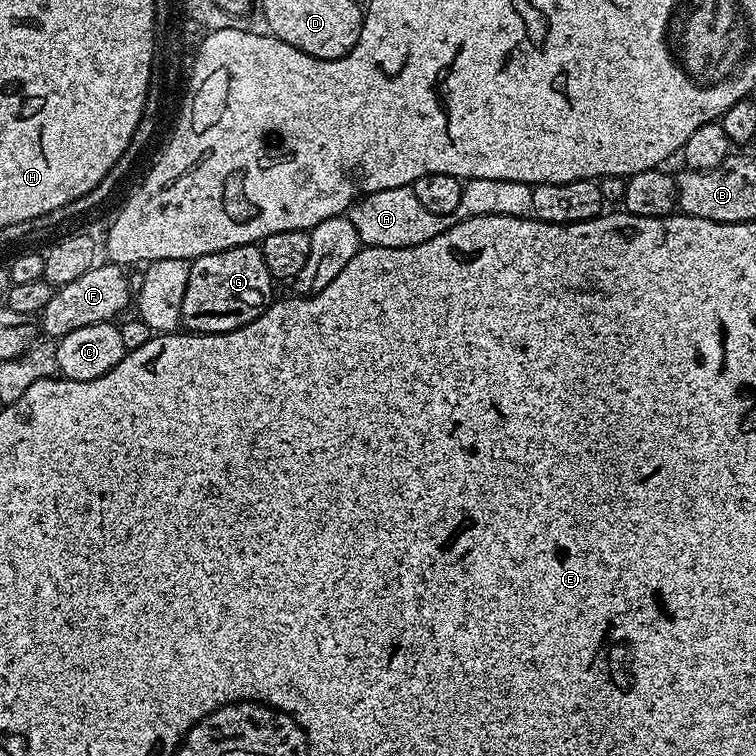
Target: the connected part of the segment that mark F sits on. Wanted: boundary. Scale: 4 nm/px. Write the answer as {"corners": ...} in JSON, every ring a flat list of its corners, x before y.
{"corners":[[100,262,86,270,86,274,74,278,74,282,66,282,66,286,53,291,50,302,46,302,46,306,38,313,39,331,45,337,59,338,70,334,70,330,82,330,82,326,115,321,115,316,128,304,128,280,124,272,121,265]]}

